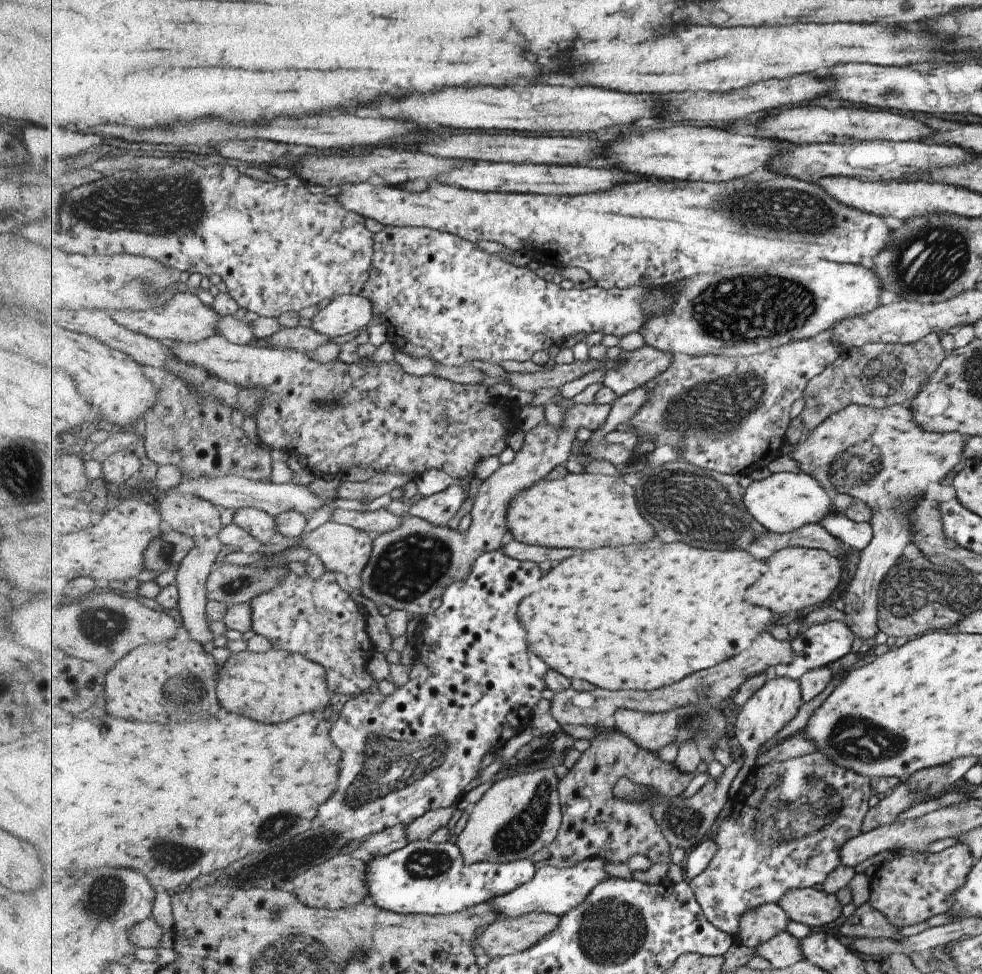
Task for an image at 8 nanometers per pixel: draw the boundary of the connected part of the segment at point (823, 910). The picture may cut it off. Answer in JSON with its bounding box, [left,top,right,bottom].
[779,887,843,928]

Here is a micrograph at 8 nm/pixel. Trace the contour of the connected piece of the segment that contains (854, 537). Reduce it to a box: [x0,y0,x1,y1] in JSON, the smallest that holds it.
[818,512,873,550]

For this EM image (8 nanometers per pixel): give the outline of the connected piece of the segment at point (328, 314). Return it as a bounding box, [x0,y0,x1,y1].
[313,296,375,341]

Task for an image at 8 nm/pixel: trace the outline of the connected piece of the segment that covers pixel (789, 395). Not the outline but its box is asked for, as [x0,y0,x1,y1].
[629,335,844,476]

